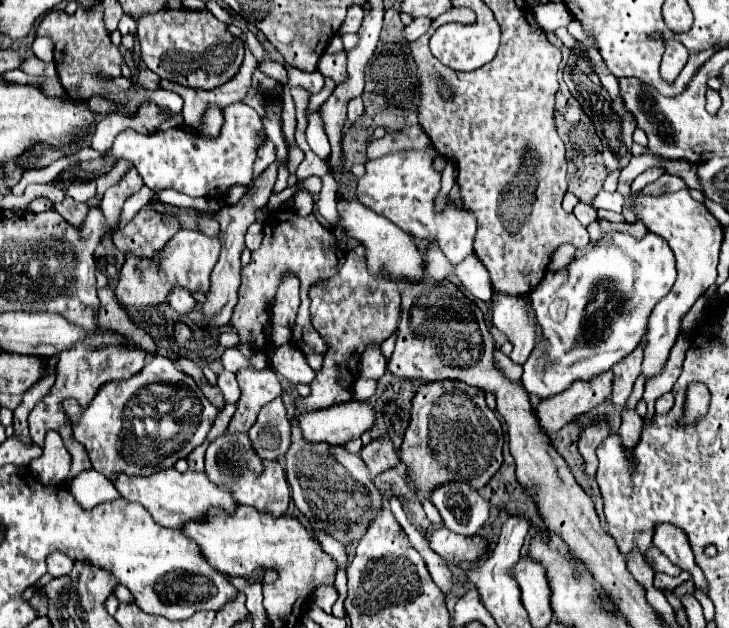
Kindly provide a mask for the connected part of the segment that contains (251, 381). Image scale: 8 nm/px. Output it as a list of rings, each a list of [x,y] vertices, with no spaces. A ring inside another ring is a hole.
[[[271,366],[261,372],[241,370],[237,372],[237,382],[241,386],[241,400],[237,402],[237,414],[229,424],[229,432],[249,432],[259,410],[275,400],[282,393],[282,388]]]

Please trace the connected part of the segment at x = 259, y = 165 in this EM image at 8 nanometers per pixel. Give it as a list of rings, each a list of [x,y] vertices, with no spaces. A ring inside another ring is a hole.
[[[267,140],[261,148],[259,148],[259,154],[257,154],[257,160],[255,160],[255,176],[259,176],[259,172],[263,172],[263,168],[267,168],[271,162],[275,162],[275,144],[271,140]]]

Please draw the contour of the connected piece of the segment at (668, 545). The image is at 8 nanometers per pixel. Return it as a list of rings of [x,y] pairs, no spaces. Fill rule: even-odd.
[[[659,524],[659,528],[655,528],[655,536],[653,536],[653,544],[679,568],[689,570],[693,574],[693,582],[695,586],[701,586],[703,590],[707,590],[707,580],[703,576],[703,572],[697,568],[695,560],[693,560],[693,552],[689,548],[687,536],[683,534],[683,530],[675,528],[673,524]]]

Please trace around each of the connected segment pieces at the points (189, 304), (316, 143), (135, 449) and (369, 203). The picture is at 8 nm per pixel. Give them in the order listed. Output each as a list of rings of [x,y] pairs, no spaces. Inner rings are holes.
[[[173,288],[171,296],[167,296],[167,302],[179,314],[189,314],[193,310],[193,306],[195,306],[195,300],[193,300],[191,292],[183,290],[183,288],[179,288],[179,290]]]
[[[315,108],[309,114],[309,126],[307,126],[307,142],[311,146],[311,150],[319,156],[319,158],[327,158],[331,154],[331,146],[329,146],[329,138],[325,134],[323,128],[323,118],[319,116],[319,108]]]
[[[165,356],[151,358],[143,370],[129,380],[105,384],[85,410],[81,410],[73,400],[65,404],[65,410],[73,420],[75,440],[85,446],[93,468],[111,482],[115,482],[119,474],[151,476],[173,468],[179,458],[187,458],[187,454],[207,438],[207,432],[217,418],[217,408],[205,398],[195,380],[179,372]],[[161,402],[167,402],[169,408]],[[165,414],[169,414],[179,426],[177,432],[171,430],[169,434],[169,428],[165,430],[165,424],[161,424]],[[149,416],[159,420],[159,430],[155,436],[145,434],[143,420]]]
[[[429,144],[423,150],[391,152],[377,160],[367,160],[365,174],[357,178],[355,196],[361,204],[385,216],[403,232],[425,242],[435,242],[451,264],[459,264],[465,256],[473,254],[473,230],[477,220],[467,208],[453,200],[447,200],[441,212],[435,210],[435,198],[441,190],[441,174],[433,168],[437,156],[433,144]]]

